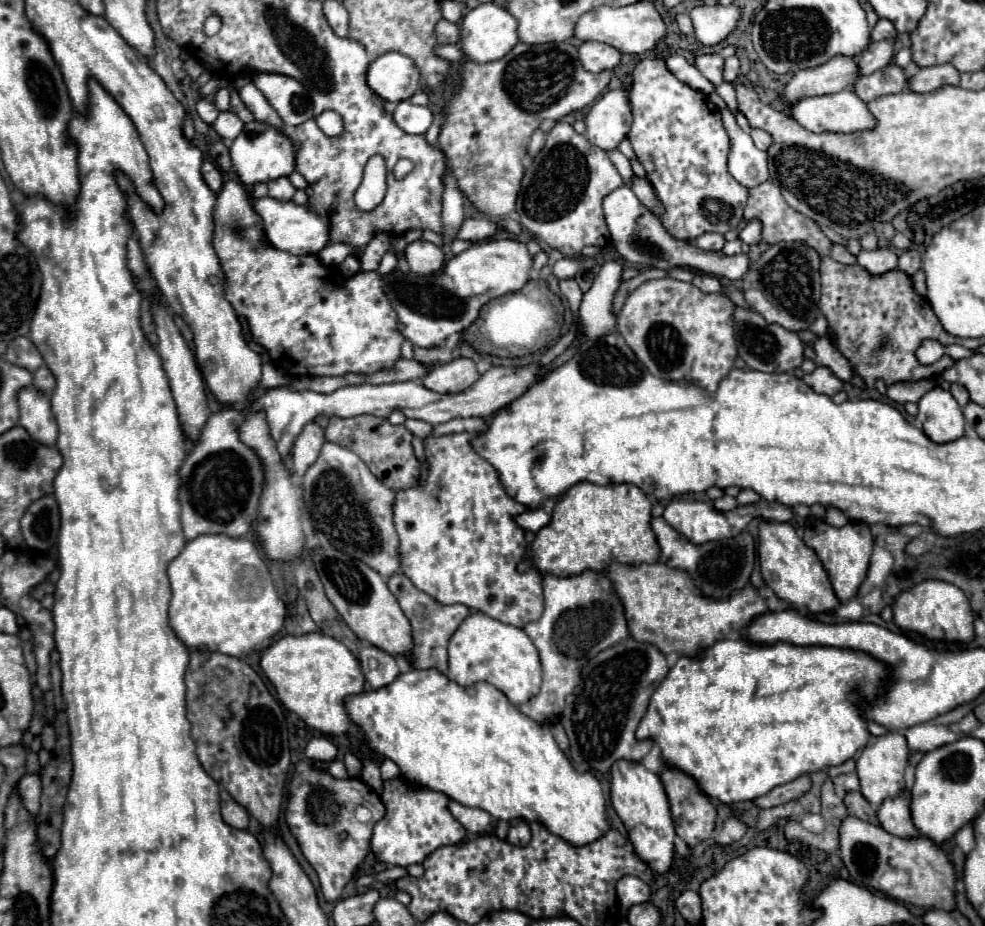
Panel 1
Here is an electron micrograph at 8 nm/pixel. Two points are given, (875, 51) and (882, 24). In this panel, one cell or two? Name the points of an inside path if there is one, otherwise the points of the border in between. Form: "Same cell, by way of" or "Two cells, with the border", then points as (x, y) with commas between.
Two cells, with the border (871, 41), (882, 41), (884, 38), (896, 37)

